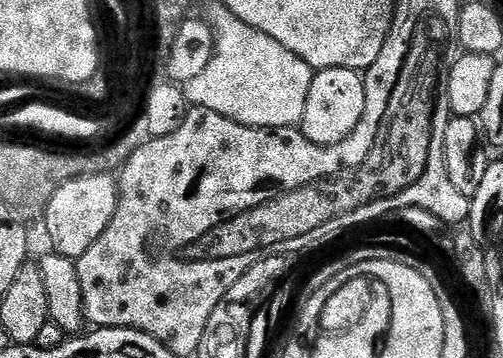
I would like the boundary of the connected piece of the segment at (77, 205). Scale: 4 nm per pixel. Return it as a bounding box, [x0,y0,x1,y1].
[44,174,118,259]

